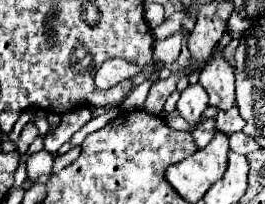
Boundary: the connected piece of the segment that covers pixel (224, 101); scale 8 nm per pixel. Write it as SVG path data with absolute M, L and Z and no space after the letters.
M217 45L213 59L201 71L199 83L209 95L209 105L225 111L229 107L235 107L235 71L219 55L219 49L221 49L221 45Z

